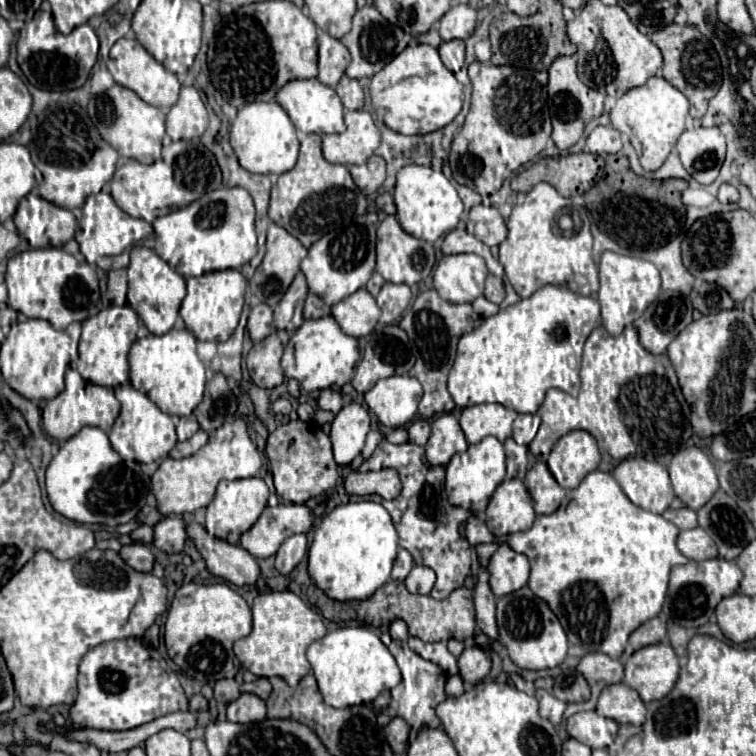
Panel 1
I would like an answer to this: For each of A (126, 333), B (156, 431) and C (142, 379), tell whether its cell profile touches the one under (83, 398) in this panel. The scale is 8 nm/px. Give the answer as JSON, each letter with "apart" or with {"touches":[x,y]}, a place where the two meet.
{"A":{"touches":[84,378]},"B":{"touches":[118,413]},"C":"apart"}

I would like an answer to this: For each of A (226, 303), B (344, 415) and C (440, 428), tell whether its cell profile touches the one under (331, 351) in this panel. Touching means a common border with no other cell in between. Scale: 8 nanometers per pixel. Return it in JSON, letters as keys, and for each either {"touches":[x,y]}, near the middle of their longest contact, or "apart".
{"A":"apart","B":"apart","C":"apart"}

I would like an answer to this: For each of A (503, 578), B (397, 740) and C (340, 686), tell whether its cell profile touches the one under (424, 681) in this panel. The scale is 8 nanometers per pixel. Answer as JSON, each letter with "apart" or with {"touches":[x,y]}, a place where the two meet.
{"A":"apart","B":{"touches":[403,719]},"C":{"touches":[399,671]}}

